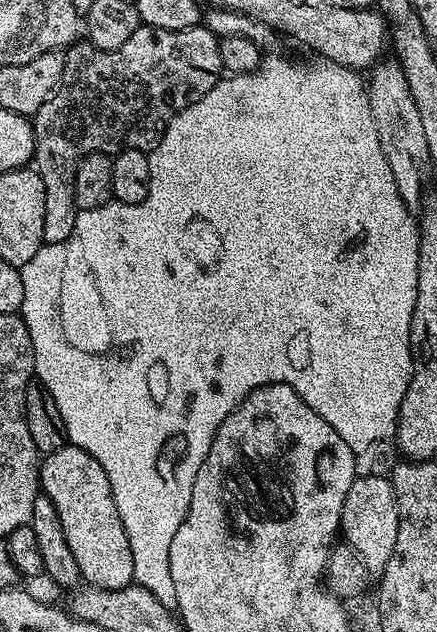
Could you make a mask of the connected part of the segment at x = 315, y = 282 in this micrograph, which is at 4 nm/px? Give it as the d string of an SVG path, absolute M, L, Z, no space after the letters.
M273 55L270 59L269 56L262 58L261 64L251 73L223 77L208 93L199 97L199 101L187 105L187 109L178 111L169 120L167 129L156 147L148 152L151 165L151 189L146 202L127 205L110 201L95 209L78 210L77 220L74 221L73 228L69 230L67 241L45 243L39 249L39 253L35 253L35 257L31 257L31 261L27 261L27 265L20 267L23 277L23 305L19 314L24 319L31 337L33 373L36 382L42 383L47 389L47 393L51 393L51 398L55 401L60 415L63 416L66 440L72 446L91 453L91 457L95 457L95 461L99 461L99 465L103 465L103 473L107 473L107 481L111 481L115 509L119 509L119 521L123 521L123 529L127 533L127 541L131 545L131 561L135 561L133 583L147 589L160 603L166 605L175 604L175 584L171 581L171 540L174 539L175 532L179 530L179 525L183 525L183 521L187 517L187 509L191 505L191 493L195 489L195 477L199 473L199 465L203 465L203 461L211 449L211 441L215 441L215 433L219 429L219 425L223 425L223 421L227 421L227 417L250 393L268 383L291 385L291 389L295 389L295 393L299 393L299 397L303 397L303 401L307 405L311 405L311 409L315 409L315 413L319 413L319 417L323 417L323 421L327 421L327 425L331 425L335 429L335 433L339 433L339 437L343 437L343 441L347 441L347 445L353 452L362 453L361 451L367 450L368 447L373 447L376 443L383 442L384 439L392 440L396 436L399 409L403 405L403 397L407 393L406 383L409 383L413 376L413 354L409 338L411 337L411 317L415 313L415 297L419 285L419 241L421 240L419 223L414 212L407 209L403 197L399 197L395 177L391 177L391 165L387 165L387 157L383 157L383 145L379 145L379 133L375 133L375 117L371 117L366 80L362 76L360 79L357 76L360 74L352 67L344 67L320 57L314 58L314 60L314 63L292 63L289 59L280 59L279 56Z

